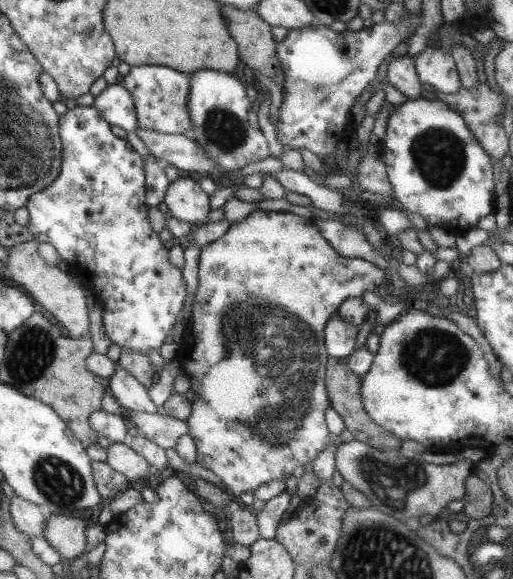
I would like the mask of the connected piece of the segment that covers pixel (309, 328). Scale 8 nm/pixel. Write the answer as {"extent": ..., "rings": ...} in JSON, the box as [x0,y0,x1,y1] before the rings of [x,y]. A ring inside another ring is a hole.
{"extent":[179,209,384,499],"rings":[[[254,209],[242,221],[231,223],[220,238],[200,249],[197,264],[198,285],[191,303],[190,320],[186,324],[192,337],[179,343],[182,343],[182,351],[184,351],[182,359],[186,357],[190,363],[193,363],[193,368],[182,369],[182,372],[190,380],[189,389],[195,397],[195,401],[190,405],[192,411],[183,420],[195,444],[195,463],[218,477],[235,499],[239,495],[253,493],[259,485],[264,485],[268,481],[285,481],[296,467],[304,467],[306,463],[313,461],[329,444],[330,435],[324,425],[324,411],[328,407],[328,399],[324,391],[324,365],[328,364],[325,350],[325,323],[345,299],[361,297],[364,291],[376,291],[384,283],[382,269],[359,257],[342,257],[330,247],[330,244],[328,247],[262,247],[262,241],[264,245],[268,245],[262,229],[262,217],[266,215],[268,211]]]}

